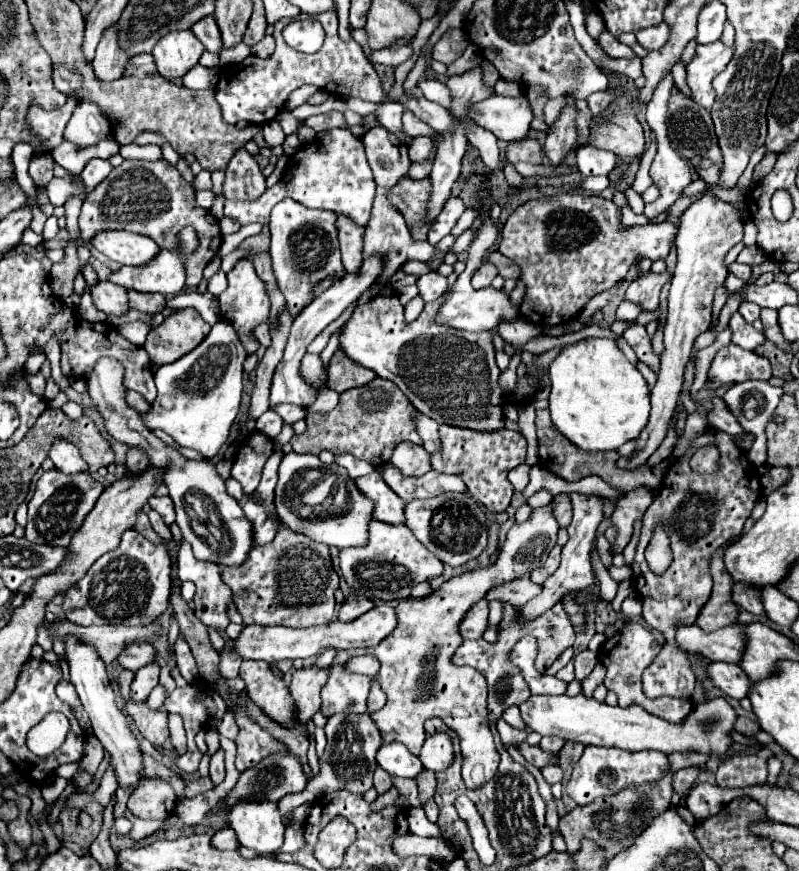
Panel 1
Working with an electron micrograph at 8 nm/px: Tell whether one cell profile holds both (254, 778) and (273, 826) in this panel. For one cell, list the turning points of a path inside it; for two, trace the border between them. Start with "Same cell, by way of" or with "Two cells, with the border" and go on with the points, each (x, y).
Two cells, with the border (226, 826), (226, 823), (228, 821), (228, 814), (231, 810), (231, 803), (240, 801), (241, 799), (271, 799), (271, 801), (278, 801)

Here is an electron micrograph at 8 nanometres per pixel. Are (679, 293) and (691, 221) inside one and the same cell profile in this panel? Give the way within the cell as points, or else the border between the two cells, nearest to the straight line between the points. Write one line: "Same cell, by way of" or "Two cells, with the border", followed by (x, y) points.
Same cell, by way of (691, 257)

